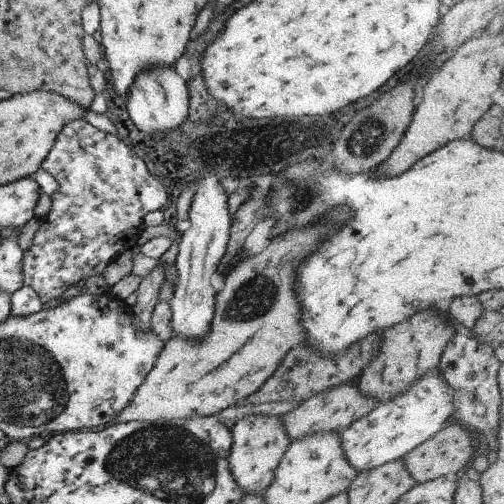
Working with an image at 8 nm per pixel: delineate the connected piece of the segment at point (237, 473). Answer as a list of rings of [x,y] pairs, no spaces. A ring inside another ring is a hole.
[[[249,414],[249,416],[239,418],[231,424],[230,432],[232,439],[227,462],[233,480],[237,482],[237,486],[244,493],[264,494],[268,484],[273,480],[274,470],[290,443],[289,434],[285,434],[285,426],[281,424],[281,415],[261,416],[261,414]]]

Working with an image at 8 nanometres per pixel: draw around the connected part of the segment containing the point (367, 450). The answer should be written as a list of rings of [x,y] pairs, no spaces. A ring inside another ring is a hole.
[[[438,368],[429,370],[423,378],[415,380],[401,394],[378,403],[369,414],[357,418],[353,424],[339,432],[341,450],[345,460],[357,473],[365,472],[387,462],[401,459],[404,454],[440,431],[453,414],[453,389],[441,378]]]

